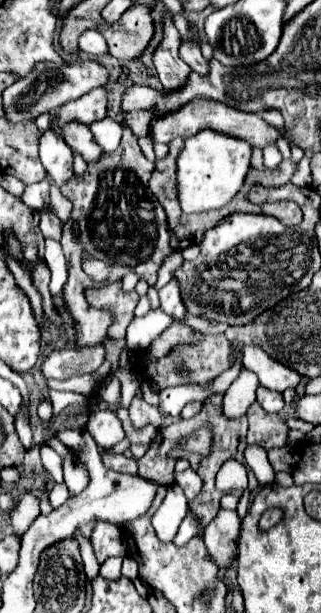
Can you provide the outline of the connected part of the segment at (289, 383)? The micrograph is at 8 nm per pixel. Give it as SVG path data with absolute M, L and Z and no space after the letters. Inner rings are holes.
M243 346L241 364L245 370L255 372L259 378L259 384L269 390L283 392L285 388L295 388L299 384L297 372L269 358L267 352L261 350L259 346Z

